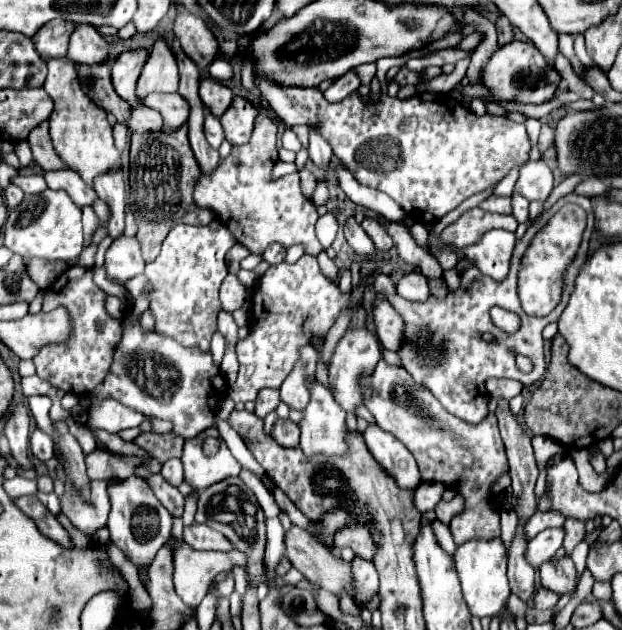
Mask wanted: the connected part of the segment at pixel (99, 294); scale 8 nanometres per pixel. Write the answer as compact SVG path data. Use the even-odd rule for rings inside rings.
M85 267L67 269L49 287L43 299L43 311L47 313L57 307L65 307L69 311L73 333L67 343L45 347L33 357L37 375L41 379L49 381L57 389L75 395L89 393L95 385L99 385L105 379L105 375L109 373L109 363L113 359L113 347L117 347L117 339L121 337L121 323L105 311L103 301L105 293L93 283L93 271Z

